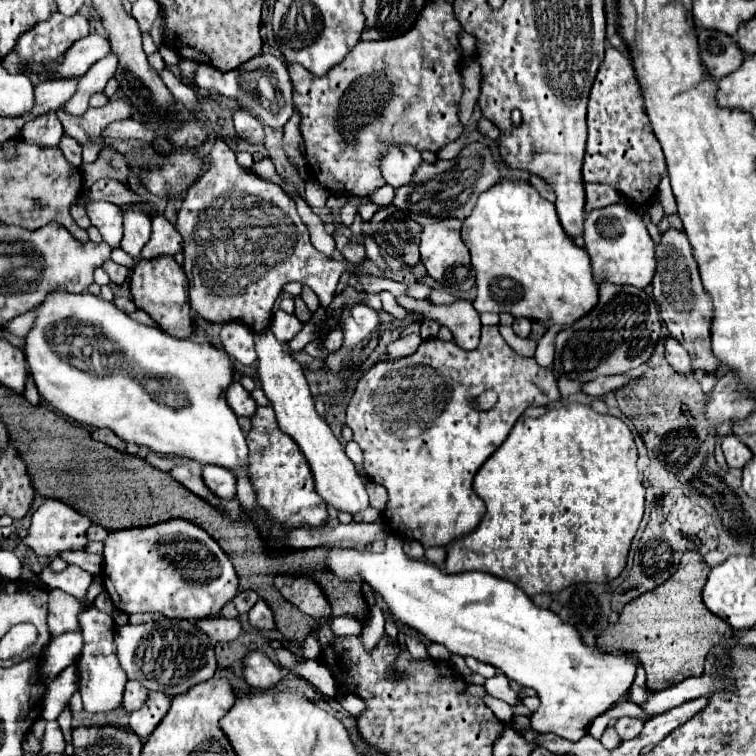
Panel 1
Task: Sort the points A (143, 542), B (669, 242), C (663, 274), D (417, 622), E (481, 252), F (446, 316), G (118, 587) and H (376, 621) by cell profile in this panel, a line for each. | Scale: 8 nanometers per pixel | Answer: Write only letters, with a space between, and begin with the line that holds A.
A G
B C
D
E
F
H

